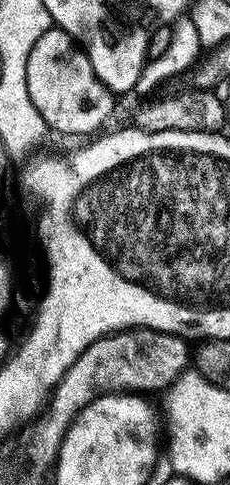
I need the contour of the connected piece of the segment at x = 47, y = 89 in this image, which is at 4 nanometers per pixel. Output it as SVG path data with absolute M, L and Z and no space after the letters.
M52 27L33 43L29 63L25 67L25 83L29 83L29 99L41 111L48 130L59 133L96 134L111 117L115 109L116 94L110 93L97 79L93 63L80 49L79 44L61 28Z

